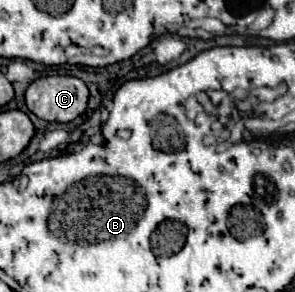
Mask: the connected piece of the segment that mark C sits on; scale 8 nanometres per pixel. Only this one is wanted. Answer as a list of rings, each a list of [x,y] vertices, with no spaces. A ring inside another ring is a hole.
[[[44,76],[26,88],[26,106],[46,122],[72,122],[84,114],[88,86],[74,76]]]

